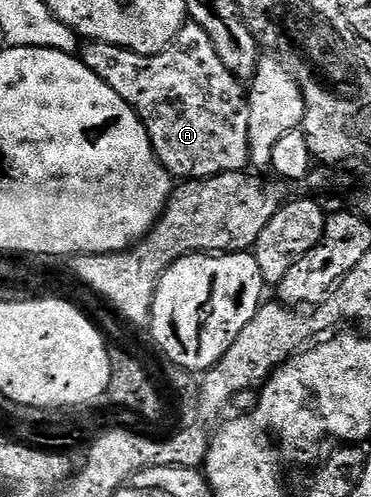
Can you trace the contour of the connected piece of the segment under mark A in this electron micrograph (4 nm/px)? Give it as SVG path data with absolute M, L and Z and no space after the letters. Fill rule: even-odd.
M203 39L196 40L187 48L184 44L173 42L168 47L163 48L158 54L153 56L133 56L131 54L116 54L112 61L109 62L104 57L105 49L95 42L85 43L84 57L82 63L89 72L95 72L100 77L101 81L107 87L112 89L112 94L115 99L131 106L133 112L139 118L140 123L143 124L146 133L146 140L152 143L152 148L156 151L156 156L160 159L160 164L172 176L180 176L181 181L187 182L189 180L208 180L212 176L221 176L227 172L244 172L250 164L250 157L248 154L248 117L245 109L242 107L242 92L240 96L240 88L237 77L229 72L228 67L220 61L220 55L216 52L216 47L210 42L205 42Z

